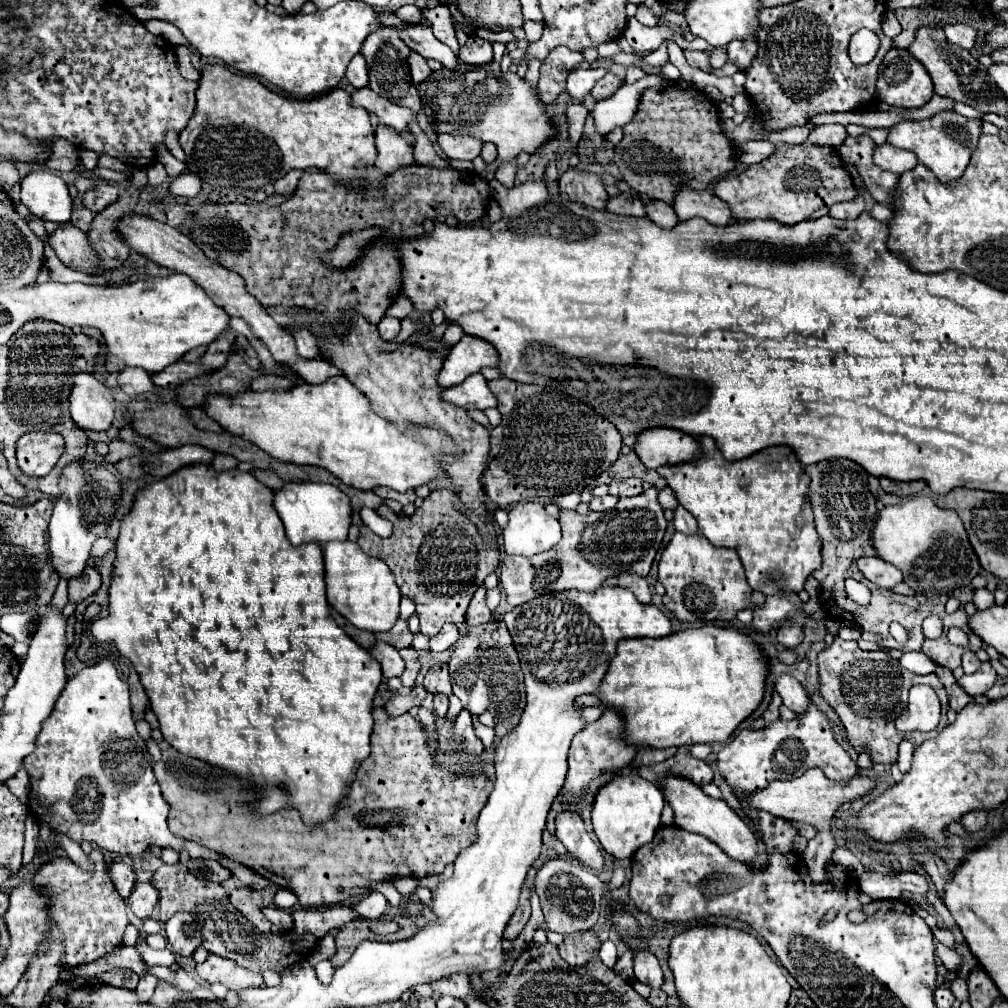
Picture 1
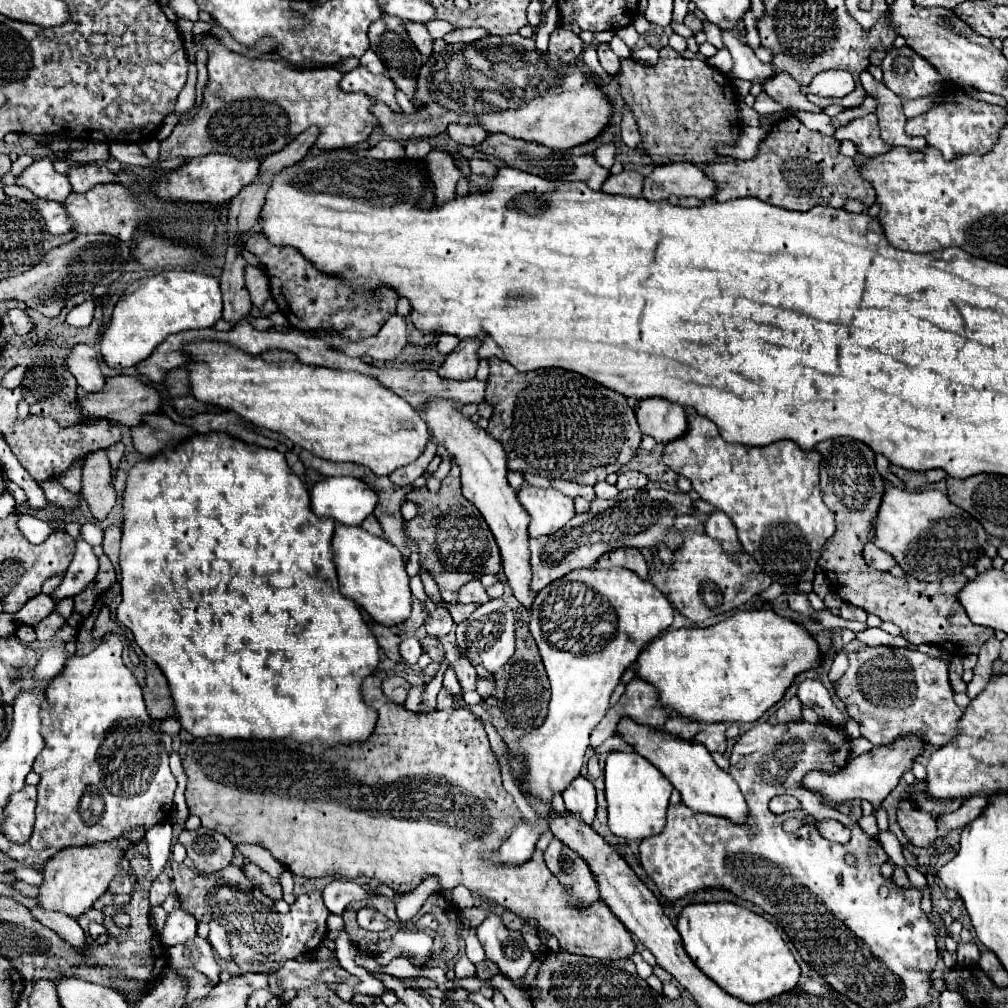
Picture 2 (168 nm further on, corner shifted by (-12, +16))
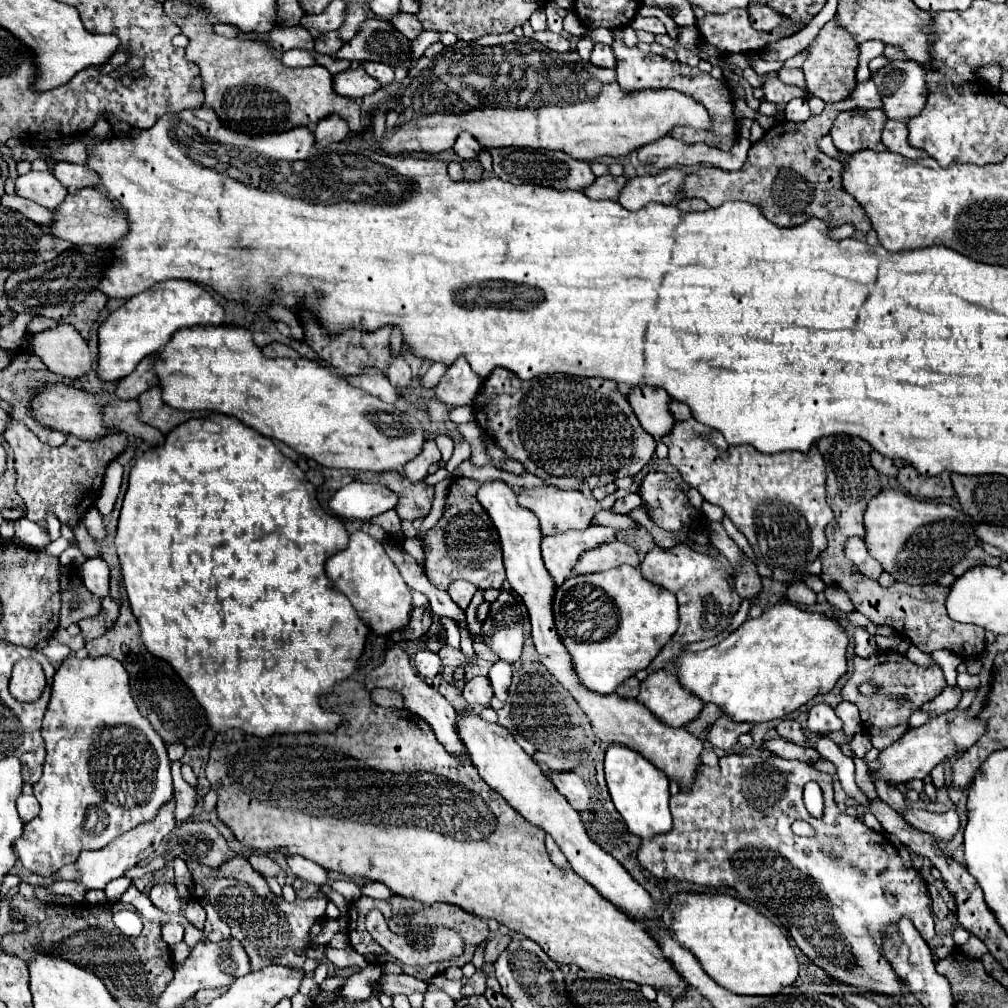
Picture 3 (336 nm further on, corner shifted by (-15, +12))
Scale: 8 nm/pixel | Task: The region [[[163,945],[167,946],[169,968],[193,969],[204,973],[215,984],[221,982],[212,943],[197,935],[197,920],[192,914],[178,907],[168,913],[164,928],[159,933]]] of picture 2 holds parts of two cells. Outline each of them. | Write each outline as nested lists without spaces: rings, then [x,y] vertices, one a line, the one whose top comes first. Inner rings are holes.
[[[178,907],[168,913],[164,928],[159,933],[160,940],[167,947],[184,944],[197,936],[197,920],[192,914]]]
[[[194,936],[190,941],[177,946],[167,947],[169,956],[169,968],[193,969],[204,973],[209,980],[215,984],[221,982],[219,971],[221,970],[216,962],[215,951],[212,943],[207,938]]]

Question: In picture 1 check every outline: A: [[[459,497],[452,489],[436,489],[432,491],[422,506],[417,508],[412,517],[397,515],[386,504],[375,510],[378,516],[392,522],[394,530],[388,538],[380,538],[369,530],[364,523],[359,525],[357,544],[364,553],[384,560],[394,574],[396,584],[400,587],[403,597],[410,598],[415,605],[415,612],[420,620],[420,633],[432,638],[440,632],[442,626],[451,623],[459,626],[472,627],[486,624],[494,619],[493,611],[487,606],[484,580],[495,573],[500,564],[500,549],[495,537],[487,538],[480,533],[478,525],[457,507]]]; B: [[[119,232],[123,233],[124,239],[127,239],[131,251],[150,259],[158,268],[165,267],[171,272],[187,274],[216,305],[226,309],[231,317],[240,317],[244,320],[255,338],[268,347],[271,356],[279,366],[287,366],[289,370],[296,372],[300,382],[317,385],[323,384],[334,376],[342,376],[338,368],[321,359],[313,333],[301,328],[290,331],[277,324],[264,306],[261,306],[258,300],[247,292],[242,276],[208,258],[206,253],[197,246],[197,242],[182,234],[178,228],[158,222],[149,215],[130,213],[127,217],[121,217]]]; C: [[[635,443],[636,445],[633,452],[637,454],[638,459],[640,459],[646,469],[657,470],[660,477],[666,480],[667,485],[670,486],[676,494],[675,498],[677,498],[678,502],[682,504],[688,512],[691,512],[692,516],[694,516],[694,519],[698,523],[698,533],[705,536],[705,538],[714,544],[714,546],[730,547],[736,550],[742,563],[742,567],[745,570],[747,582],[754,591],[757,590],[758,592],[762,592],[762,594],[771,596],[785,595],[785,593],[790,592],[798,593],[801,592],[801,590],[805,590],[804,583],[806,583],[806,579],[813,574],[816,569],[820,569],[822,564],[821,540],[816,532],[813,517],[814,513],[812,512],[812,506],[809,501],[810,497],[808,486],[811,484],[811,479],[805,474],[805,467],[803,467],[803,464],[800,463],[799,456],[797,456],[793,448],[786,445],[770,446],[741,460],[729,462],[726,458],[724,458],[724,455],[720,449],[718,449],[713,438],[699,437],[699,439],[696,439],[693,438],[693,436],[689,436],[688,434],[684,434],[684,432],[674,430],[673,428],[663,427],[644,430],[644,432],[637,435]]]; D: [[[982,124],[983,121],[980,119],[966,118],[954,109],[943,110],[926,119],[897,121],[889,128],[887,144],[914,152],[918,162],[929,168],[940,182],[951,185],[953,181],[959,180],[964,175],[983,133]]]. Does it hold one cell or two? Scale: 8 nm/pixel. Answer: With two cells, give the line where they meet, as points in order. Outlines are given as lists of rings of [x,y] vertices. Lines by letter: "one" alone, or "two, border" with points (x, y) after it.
A: two, border (484, 585), (481, 584), (471, 597), (465, 612), (465, 625)
B: two, border (291, 331), (295, 349), (303, 357), (318, 357), (320, 359)
C: two, border (698, 439), (701, 448), (699, 458), (685, 463), (666, 464), (656, 469)
D: one

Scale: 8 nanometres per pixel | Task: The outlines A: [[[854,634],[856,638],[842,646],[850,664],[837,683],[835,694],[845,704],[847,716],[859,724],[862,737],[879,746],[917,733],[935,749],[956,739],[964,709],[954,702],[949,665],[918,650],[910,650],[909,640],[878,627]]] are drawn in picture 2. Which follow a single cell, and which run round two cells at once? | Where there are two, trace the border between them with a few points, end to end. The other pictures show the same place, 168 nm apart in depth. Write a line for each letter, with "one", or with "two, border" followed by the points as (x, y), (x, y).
A: two, border (855, 639), (867, 645), (882, 644), (907, 648)

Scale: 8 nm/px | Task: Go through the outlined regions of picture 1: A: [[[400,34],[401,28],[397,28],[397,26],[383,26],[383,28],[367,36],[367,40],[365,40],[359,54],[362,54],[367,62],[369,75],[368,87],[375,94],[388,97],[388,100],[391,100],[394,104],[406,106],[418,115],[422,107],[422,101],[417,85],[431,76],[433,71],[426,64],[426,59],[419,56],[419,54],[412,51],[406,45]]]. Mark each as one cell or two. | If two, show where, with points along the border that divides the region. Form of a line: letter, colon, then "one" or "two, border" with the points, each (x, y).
A: two, border (412, 51), (407, 59), (408, 71), (416, 85)

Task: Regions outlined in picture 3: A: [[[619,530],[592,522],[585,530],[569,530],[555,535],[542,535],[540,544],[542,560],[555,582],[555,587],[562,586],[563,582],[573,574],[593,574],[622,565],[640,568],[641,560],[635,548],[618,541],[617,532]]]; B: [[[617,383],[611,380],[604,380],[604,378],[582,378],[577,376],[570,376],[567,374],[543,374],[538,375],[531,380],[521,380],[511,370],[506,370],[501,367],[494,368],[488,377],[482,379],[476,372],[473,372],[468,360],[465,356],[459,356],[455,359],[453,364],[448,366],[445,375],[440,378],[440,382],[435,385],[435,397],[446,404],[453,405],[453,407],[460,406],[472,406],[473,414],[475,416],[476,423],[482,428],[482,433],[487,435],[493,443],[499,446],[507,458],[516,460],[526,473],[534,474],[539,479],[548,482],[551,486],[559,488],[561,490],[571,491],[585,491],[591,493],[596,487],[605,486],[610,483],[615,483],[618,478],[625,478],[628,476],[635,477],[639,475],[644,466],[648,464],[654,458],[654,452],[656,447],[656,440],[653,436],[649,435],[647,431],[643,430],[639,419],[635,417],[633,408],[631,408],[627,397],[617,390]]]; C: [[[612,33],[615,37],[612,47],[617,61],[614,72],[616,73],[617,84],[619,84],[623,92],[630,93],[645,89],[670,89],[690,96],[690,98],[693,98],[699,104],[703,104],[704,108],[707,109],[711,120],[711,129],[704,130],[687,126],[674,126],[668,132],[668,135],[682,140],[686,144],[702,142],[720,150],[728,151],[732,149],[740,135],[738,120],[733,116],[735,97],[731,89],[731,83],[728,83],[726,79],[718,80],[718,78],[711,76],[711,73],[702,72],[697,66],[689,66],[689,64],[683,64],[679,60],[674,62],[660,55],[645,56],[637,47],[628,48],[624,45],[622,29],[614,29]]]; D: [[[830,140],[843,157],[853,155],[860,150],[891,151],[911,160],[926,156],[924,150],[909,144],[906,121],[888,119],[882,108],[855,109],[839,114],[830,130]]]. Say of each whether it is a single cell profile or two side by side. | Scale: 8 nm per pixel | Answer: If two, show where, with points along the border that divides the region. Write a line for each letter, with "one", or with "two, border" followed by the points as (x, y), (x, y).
A: two, border (617, 540), (602, 543), (585, 551), (574, 563), (571, 569), (573, 573)
B: two, border (484, 379), (472, 401), (472, 405)
C: one
D: two, border (888, 119), (881, 131), (881, 140), (886, 150)

